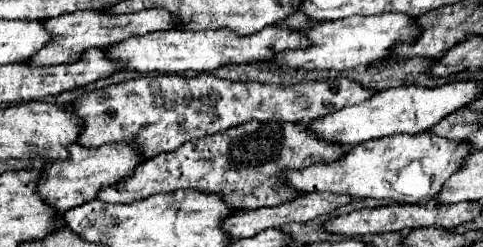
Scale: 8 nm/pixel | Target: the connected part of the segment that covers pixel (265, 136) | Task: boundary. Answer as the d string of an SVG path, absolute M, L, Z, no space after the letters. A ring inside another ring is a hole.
M250 121L240 127L232 127L224 133L214 133L212 137L204 137L204 141L194 141L194 143L186 141L184 145L180 145L180 149L176 149L172 153L160 153L152 159L142 161L130 177L126 177L124 181L118 181L118 185L108 185L108 187L100 189L98 199L106 201L106 203L134 203L138 199L146 199L156 193L172 193L176 189L196 189L202 193L220 195L226 201L226 205L230 205L232 209L256 209L256 207L280 205L288 199L294 199L300 193L278 183L276 173L280 173L282 169L304 169L314 163L332 163L332 161L340 159L342 155L344 155L344 149L340 145L328 145L326 141L320 141L306 129L306 125L278 123L278 121L272 121L272 123ZM226 173L232 173L232 185L230 185L232 191L226 191L226 187L228 187Z

